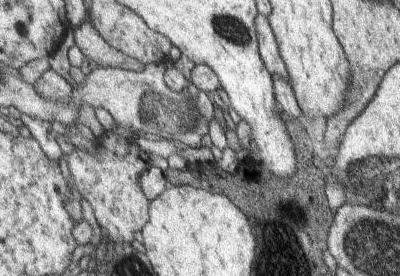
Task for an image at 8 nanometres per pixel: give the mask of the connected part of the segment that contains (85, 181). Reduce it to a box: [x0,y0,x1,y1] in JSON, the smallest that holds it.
[62,133,152,244]

